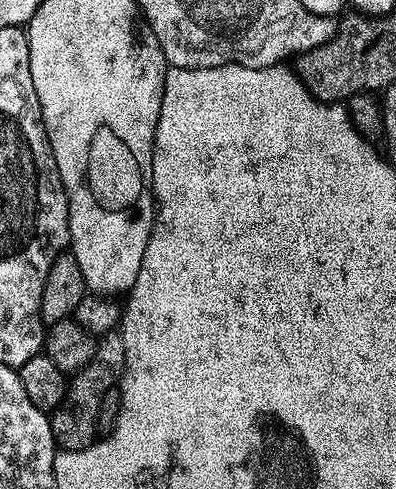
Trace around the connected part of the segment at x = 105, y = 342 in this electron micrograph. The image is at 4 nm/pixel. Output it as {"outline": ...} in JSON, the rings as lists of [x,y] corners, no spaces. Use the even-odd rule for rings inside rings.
{"outline":[[[121,333],[103,334],[97,339],[94,358],[83,370],[77,371],[69,379],[64,400],[49,415],[55,447],[63,450],[83,450],[93,446],[98,434],[98,413],[106,391],[121,379],[126,363],[124,340]]]}

